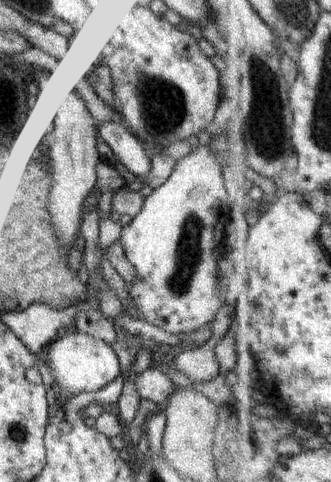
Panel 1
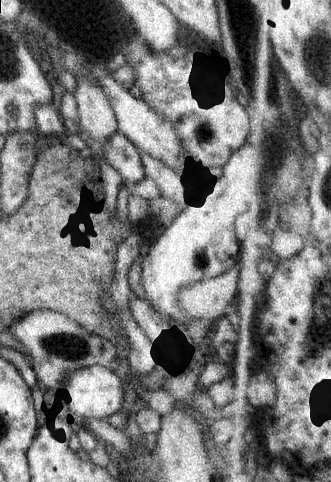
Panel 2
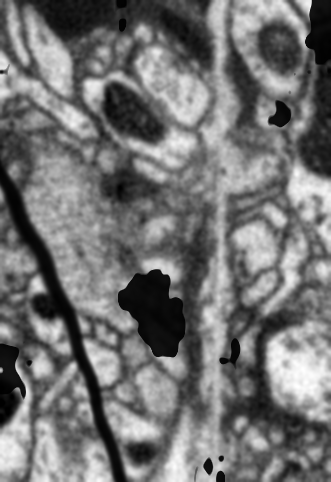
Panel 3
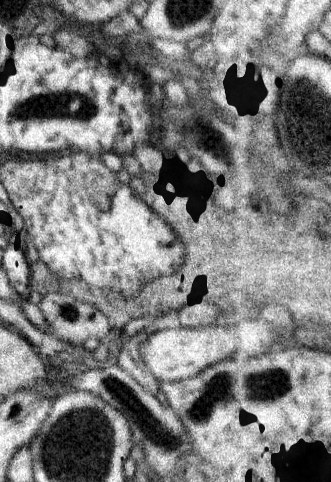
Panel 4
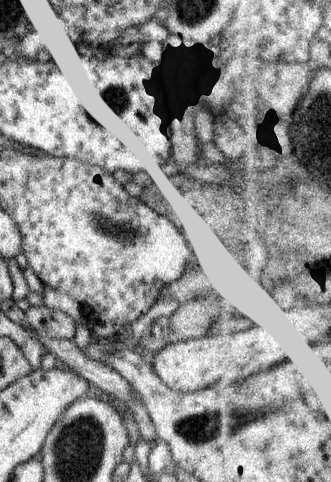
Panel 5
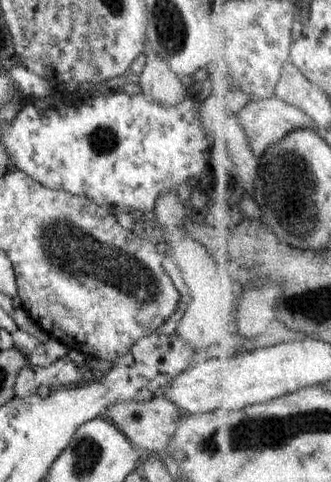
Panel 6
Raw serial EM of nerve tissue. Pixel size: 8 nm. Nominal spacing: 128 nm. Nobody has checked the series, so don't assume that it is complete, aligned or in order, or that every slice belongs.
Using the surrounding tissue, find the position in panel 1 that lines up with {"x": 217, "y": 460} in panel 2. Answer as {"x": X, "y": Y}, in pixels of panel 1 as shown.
{"x": 224, "y": 417}

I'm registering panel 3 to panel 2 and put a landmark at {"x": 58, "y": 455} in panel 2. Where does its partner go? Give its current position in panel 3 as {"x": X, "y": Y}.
{"x": 62, "y": 424}

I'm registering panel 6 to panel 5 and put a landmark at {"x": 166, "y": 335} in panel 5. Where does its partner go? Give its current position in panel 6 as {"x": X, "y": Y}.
{"x": 162, "y": 358}

